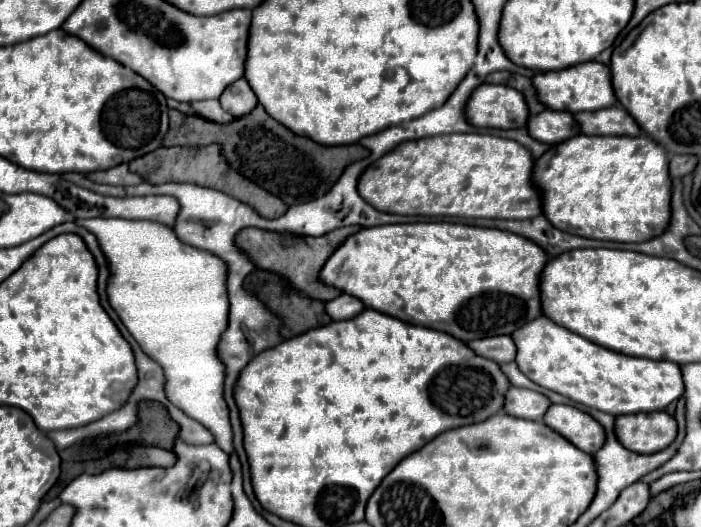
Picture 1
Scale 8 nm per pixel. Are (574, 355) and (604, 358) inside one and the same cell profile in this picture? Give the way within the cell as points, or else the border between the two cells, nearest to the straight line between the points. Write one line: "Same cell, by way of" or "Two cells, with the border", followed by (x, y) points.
Same cell, by way of (592, 359)

